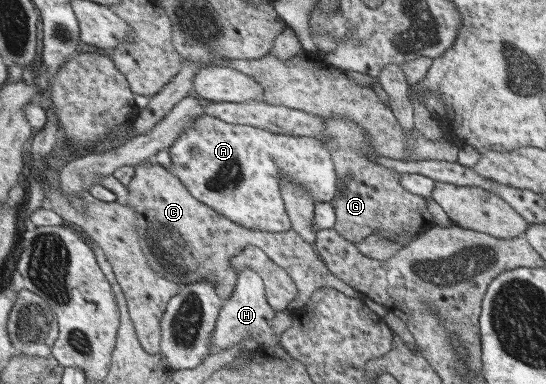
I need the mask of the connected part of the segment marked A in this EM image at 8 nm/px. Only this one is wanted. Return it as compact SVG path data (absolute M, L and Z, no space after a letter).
M205 114L190 122L178 139L168 148L171 159L171 172L177 176L189 190L194 199L201 200L215 212L233 220L242 227L256 231L280 233L290 231L293 222L285 212L279 192L279 177L286 176L291 182L300 184L316 202L328 202L336 190L335 160L330 149L320 140L302 135L278 135L265 128L255 128L244 124L225 123L214 116Z

